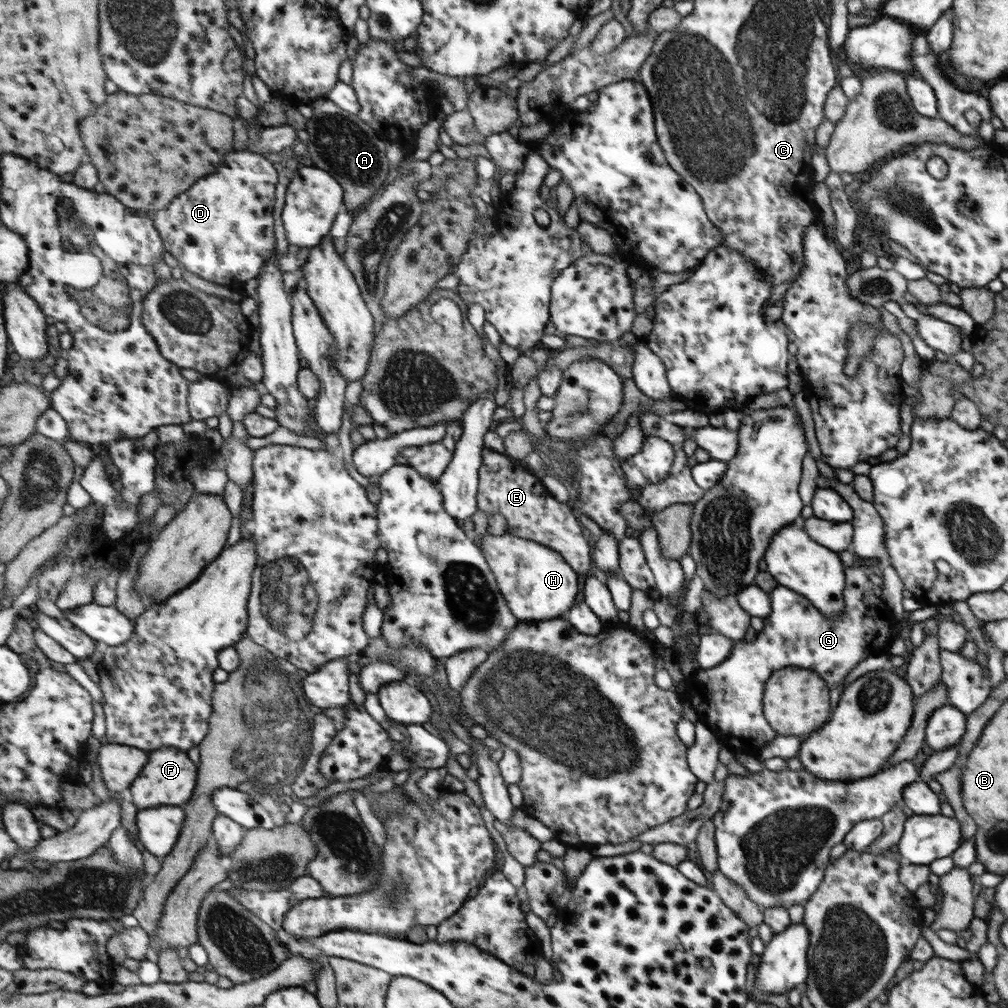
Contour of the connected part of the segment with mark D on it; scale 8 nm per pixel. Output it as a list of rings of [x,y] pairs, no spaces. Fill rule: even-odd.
[[[232,151],[217,173],[198,181],[192,189],[173,200],[168,209],[155,212],[155,223],[163,236],[167,250],[184,264],[185,269],[206,281],[229,286],[236,282],[248,283],[263,274],[263,270],[276,252],[276,184],[280,174],[276,166],[254,151]]]

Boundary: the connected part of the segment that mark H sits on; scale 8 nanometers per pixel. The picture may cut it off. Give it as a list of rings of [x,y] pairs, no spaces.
[[[507,531],[501,536],[486,532],[481,541],[481,550],[497,577],[501,593],[519,620],[545,621],[561,618],[573,608],[580,584],[576,571],[566,562],[566,558],[562,558],[562,554],[544,543],[518,538]]]

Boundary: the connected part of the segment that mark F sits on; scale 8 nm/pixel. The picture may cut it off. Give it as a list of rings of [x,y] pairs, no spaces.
[[[176,746],[152,751],[149,756],[150,766],[146,766],[146,774],[141,774],[129,791],[129,796],[138,809],[147,810],[164,805],[188,804],[194,797],[194,793],[197,792],[200,773],[198,764],[188,756],[187,752],[178,750]]]

